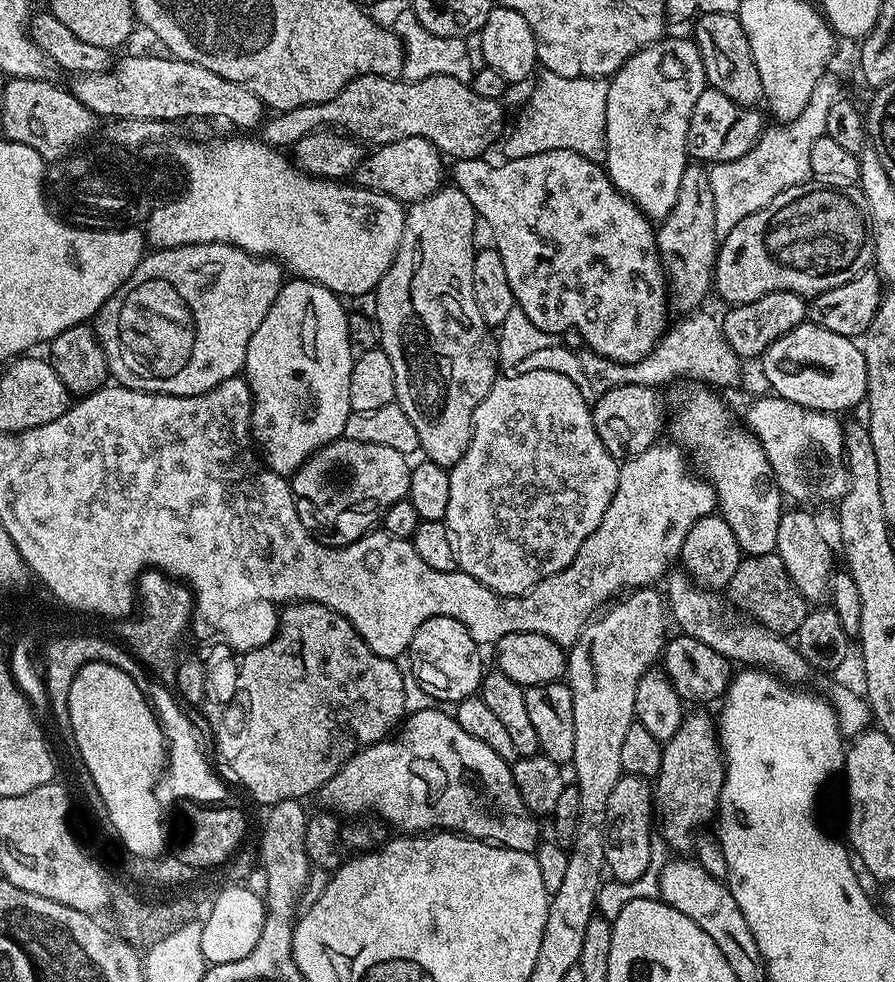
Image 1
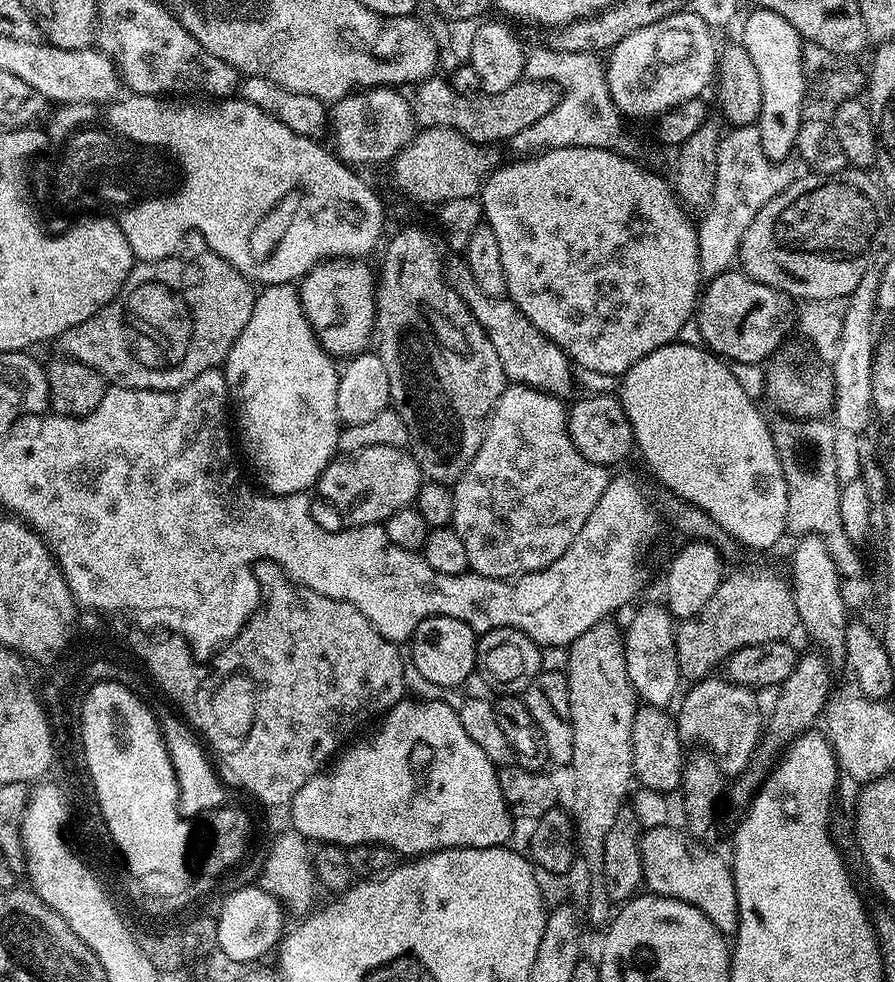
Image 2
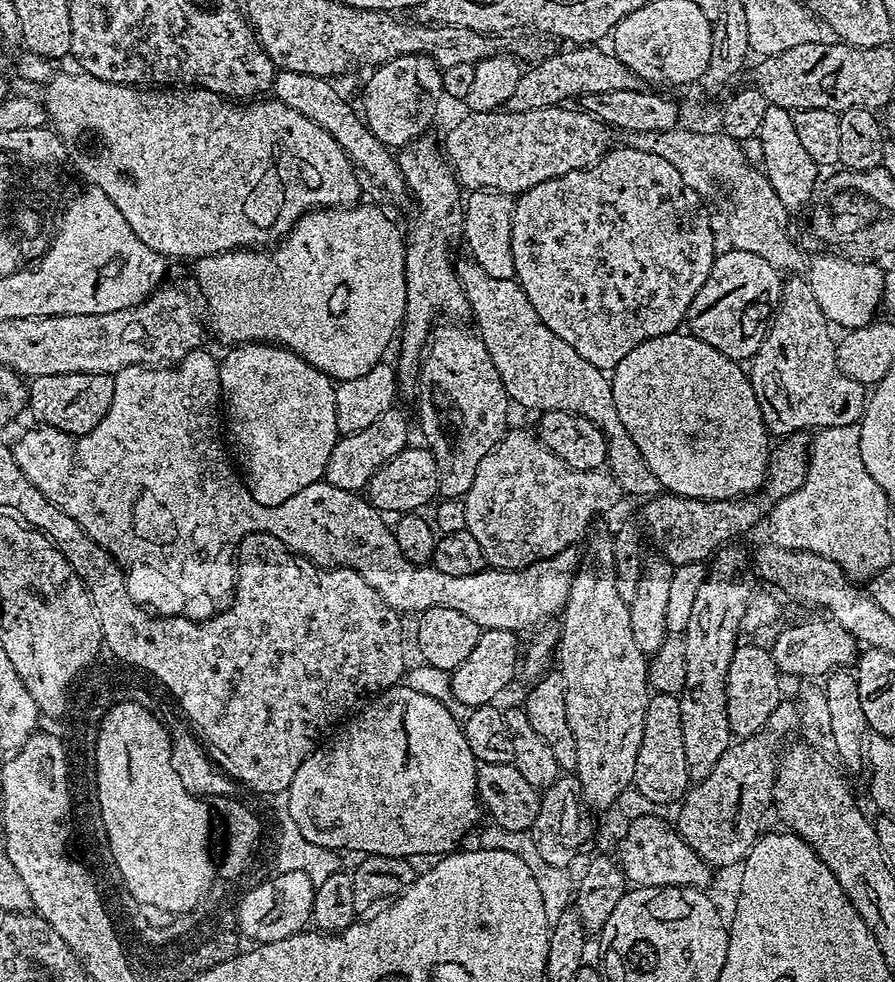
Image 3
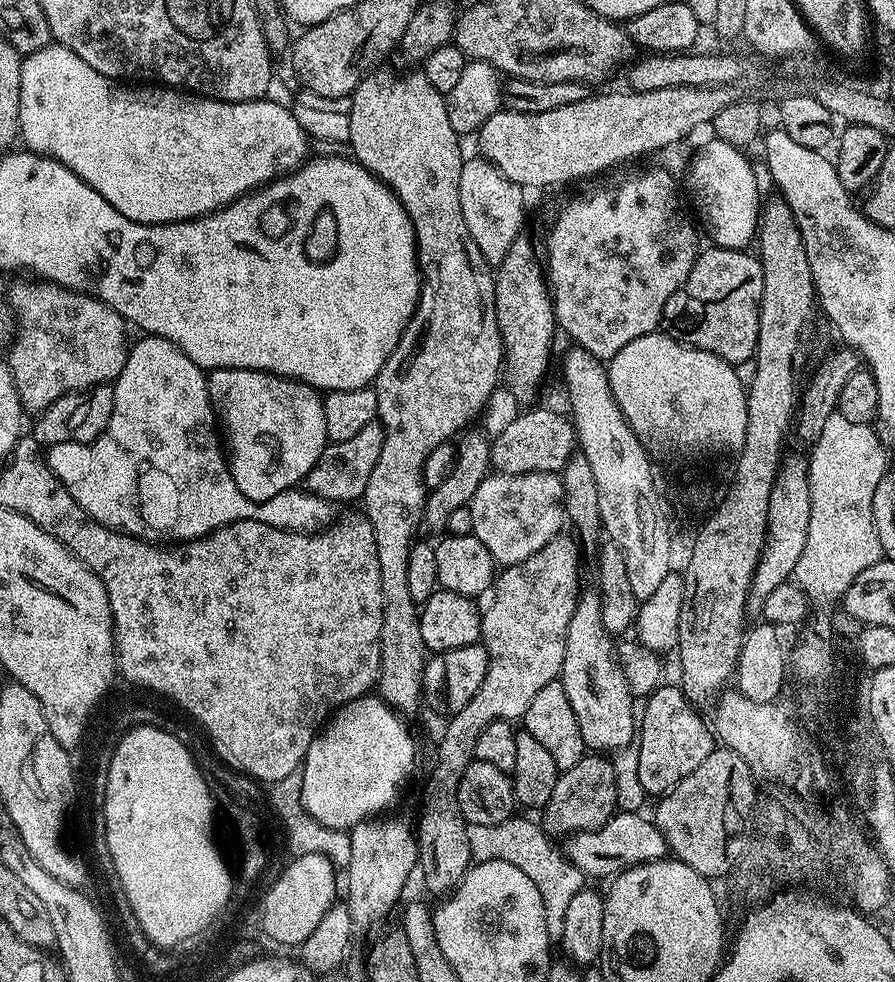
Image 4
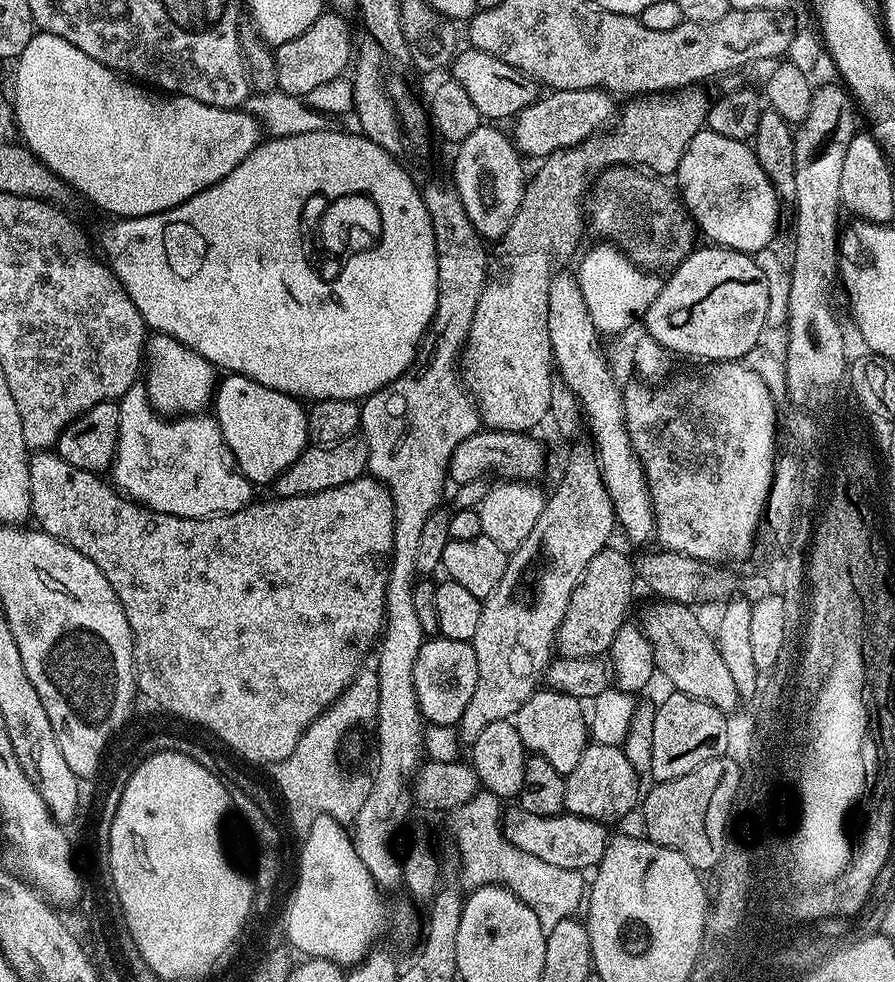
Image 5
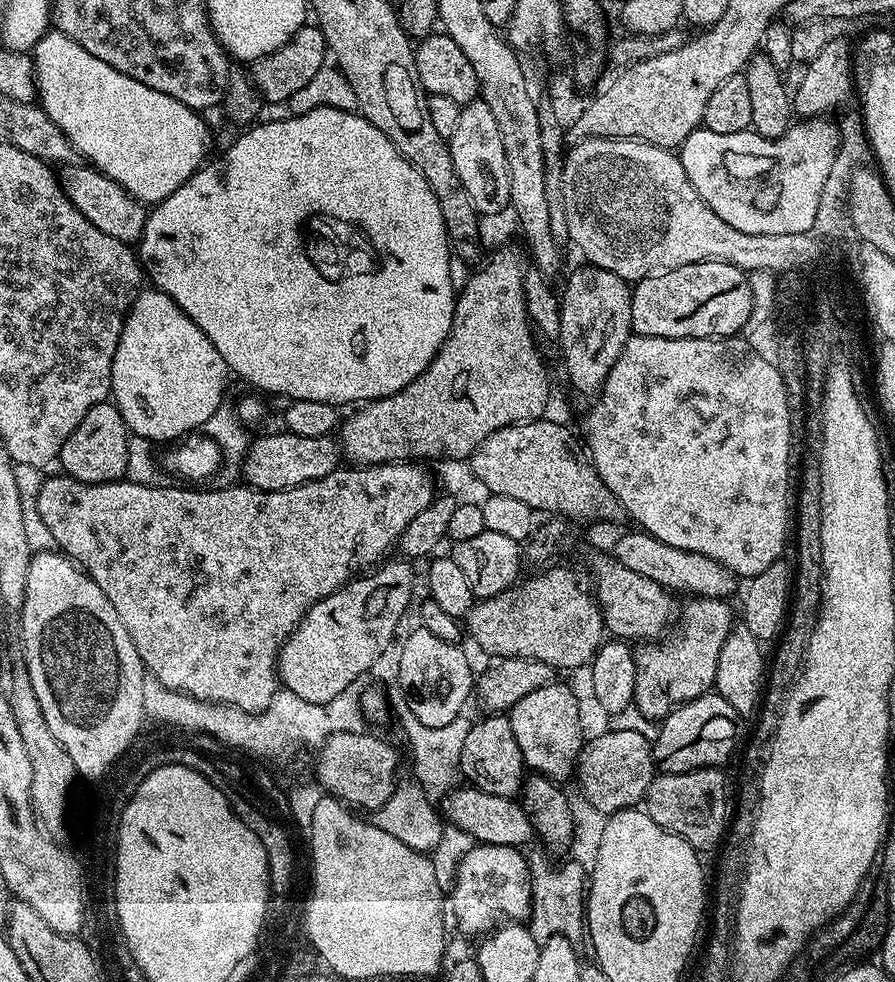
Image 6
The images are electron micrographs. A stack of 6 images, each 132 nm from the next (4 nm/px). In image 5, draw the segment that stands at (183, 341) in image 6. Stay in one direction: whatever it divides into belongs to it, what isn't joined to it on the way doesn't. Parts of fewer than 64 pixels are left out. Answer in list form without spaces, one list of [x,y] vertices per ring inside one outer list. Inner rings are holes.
[[[152,334],[146,340],[146,395],[148,403],[161,414],[196,414],[209,407],[218,383],[218,372],[213,364],[192,348],[179,344],[173,336]]]

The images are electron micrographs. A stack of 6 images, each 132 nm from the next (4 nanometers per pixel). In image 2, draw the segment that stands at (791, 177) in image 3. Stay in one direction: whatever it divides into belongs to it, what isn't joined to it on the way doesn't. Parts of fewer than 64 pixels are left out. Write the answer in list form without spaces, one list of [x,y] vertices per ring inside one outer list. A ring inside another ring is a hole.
[[[756,8],[744,20],[742,43],[762,81],[762,114],[758,121],[762,150],[768,160],[787,161],[788,155],[793,155],[802,123],[805,41],[801,40],[800,32],[782,18],[782,14],[774,14],[774,10],[769,8]]]

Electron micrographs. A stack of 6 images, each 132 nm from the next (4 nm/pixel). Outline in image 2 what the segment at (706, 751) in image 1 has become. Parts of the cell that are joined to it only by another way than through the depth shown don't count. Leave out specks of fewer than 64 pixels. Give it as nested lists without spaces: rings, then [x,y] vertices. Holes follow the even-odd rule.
[[[712,674],[707,679],[695,681],[688,693],[679,701],[680,712],[675,713],[681,741],[692,746],[703,745],[718,762],[725,777],[736,778],[749,769],[752,755],[758,752],[762,739],[762,716],[757,693],[751,687],[735,684],[727,678]],[[689,740],[689,741],[688,741]],[[704,743],[704,744],[700,744]]]

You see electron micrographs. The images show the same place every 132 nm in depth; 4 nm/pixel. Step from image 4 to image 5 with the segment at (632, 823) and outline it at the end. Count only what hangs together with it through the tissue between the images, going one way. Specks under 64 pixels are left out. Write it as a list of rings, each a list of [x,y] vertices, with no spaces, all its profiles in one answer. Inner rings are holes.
[[[519,806],[505,811],[502,816],[503,832],[506,839],[521,850],[550,862],[553,866],[566,867],[568,870],[592,870],[604,858],[604,851],[610,839],[605,825],[598,820],[582,818],[571,814],[543,816],[530,814],[530,810]]]

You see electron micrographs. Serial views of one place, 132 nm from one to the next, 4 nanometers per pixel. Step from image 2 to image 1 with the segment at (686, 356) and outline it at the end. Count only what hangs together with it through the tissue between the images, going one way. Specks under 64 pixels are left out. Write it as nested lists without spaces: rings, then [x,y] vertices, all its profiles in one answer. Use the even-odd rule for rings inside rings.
[[[708,386],[697,387],[681,398],[673,416],[671,413],[671,439],[683,449],[699,475],[712,485],[719,515],[734,530],[741,553],[745,557],[775,553],[782,493],[770,462],[747,427],[743,423],[735,424],[728,417],[728,408],[715,396],[717,393]]]

